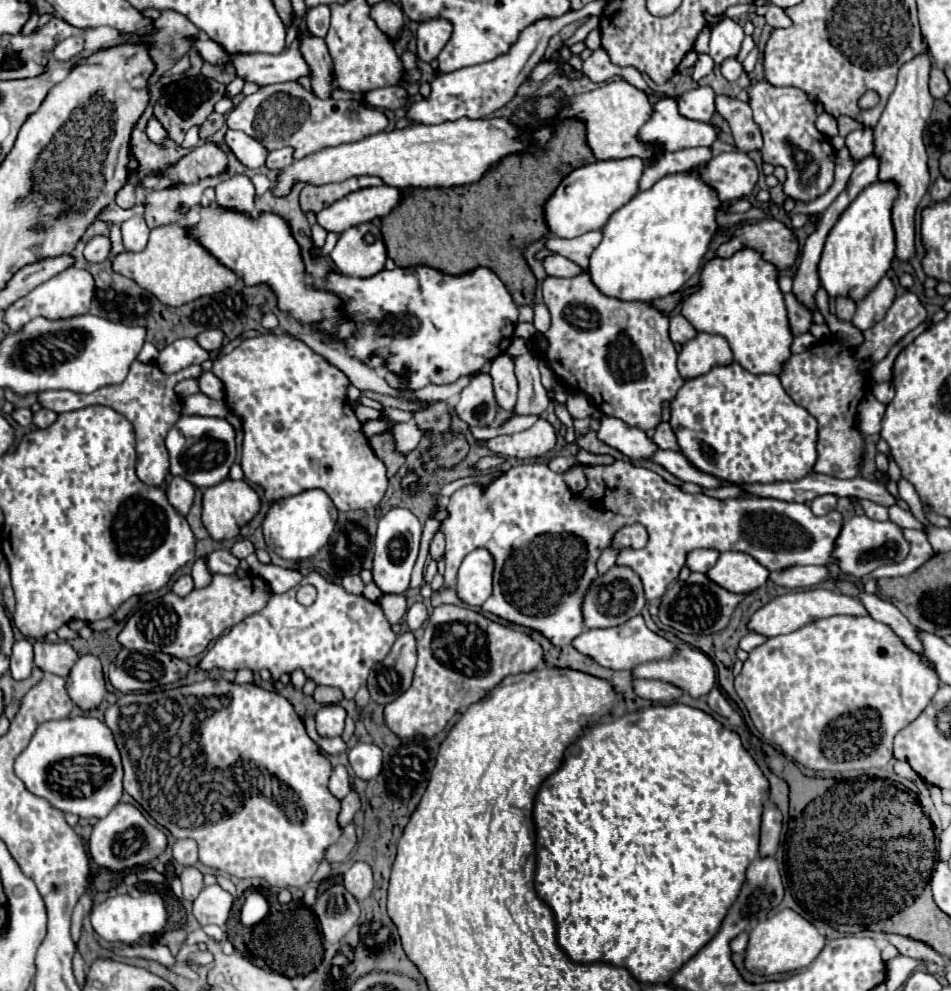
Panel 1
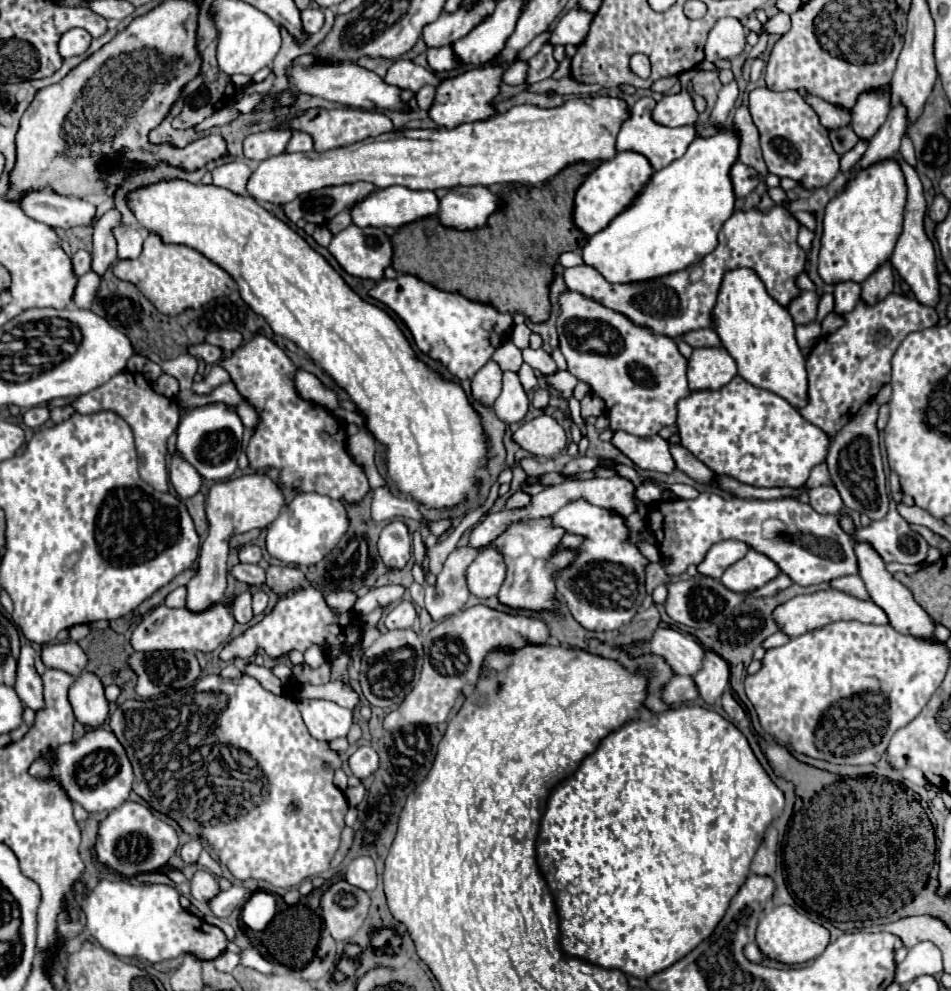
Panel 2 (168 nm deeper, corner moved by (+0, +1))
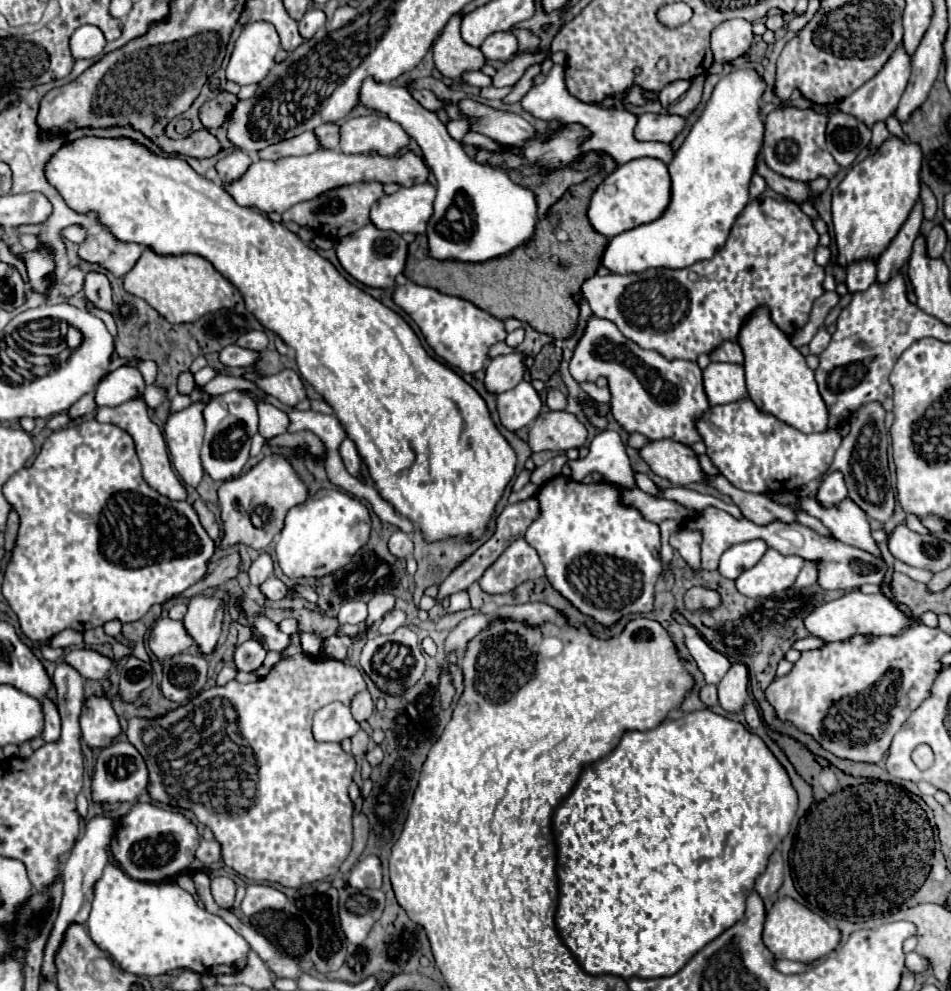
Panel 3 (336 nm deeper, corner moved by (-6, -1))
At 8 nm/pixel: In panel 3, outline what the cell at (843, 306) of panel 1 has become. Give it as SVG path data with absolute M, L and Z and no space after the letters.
M861 260L853 262L847 266L847 280L845 286L849 294L857 294L867 290L875 282L875 272L877 272L877 262L873 260Z

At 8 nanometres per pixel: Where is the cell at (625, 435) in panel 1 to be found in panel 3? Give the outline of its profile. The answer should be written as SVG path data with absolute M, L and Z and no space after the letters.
M669 438L655 440L643 446L639 454L657 476L667 478L675 486L703 482L705 474L697 462L697 454L681 442Z

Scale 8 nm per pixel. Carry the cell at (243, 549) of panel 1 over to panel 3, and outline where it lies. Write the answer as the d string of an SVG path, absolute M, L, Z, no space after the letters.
M267 552L259 554L253 562L251 562L251 568L249 568L249 578L251 578L251 584L259 586L267 576L273 574L273 560Z

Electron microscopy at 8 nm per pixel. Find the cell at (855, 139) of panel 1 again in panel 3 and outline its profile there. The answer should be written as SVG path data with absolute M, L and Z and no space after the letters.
M899 46L893 52L891 60L887 60L887 64L883 66L883 70L875 78L871 78L867 84L863 84L851 96L847 96L845 100L839 102L839 110L841 112L849 112L851 116L855 116L857 120L861 120L869 128L873 128L875 122L885 122L895 112L895 108L899 104L899 96L903 94L903 90L907 86L909 74L911 74L911 58L903 50L903 46Z

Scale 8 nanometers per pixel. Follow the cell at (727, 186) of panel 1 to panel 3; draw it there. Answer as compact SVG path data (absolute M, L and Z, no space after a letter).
M753 174L753 178L751 178L751 186L749 186L749 196L751 196L751 200L755 200L765 188L767 188L765 180L763 180L759 174Z

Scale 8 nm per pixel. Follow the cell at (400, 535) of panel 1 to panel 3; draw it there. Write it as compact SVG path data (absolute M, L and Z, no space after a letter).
M397 530L389 538L389 550L391 550L393 556L405 558L405 556L409 556L413 552L413 542L411 542L411 538L405 532Z

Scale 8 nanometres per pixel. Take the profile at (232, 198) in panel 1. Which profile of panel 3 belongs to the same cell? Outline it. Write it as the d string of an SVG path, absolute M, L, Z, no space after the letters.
M235 150L233 154L229 154L223 160L219 160L215 168L219 172L221 182L223 184L231 184L231 182L239 180L247 172L247 168L251 166L251 162L253 160L243 150Z

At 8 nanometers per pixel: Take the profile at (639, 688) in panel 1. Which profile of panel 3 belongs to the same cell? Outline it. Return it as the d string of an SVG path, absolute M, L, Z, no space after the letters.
M705 684L705 688L699 690L699 698L705 706L715 706L717 704L717 686L715 684Z

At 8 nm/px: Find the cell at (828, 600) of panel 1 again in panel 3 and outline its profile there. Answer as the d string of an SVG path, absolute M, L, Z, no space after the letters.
M851 590L845 596L825 602L817 608L813 608L807 618L803 620L805 628L809 630L809 634L825 640L825 642L833 642L833 640L847 640L853 634L883 634L883 636L895 636L901 630L913 626L913 620L907 620L907 616L903 616L903 612L899 612L899 608L895 608L895 604L891 604L891 600L887 600L885 596L879 594L863 594L859 590Z

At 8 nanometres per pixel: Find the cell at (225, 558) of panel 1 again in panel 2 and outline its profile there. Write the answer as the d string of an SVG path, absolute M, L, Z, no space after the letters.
M237 564L231 572L239 582L253 586L253 588L265 588L265 570L259 564Z

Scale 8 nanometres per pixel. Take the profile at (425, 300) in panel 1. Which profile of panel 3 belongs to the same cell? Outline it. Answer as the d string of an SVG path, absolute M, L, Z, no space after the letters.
M409 282L405 286L397 286L393 292L393 302L403 308L419 326L421 334L425 336L431 350L449 362L451 366L459 368L461 372L475 374L485 368L489 360L489 348L501 340L505 340L507 332L501 320L491 316L489 312L477 308L475 304L457 298L447 296L441 292L435 292L433 288L419 286L415 282Z

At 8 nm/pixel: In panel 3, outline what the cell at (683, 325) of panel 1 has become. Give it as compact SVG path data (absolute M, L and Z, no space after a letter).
M725 340L721 342L713 352L709 352L711 362L735 362L735 364L743 364L743 352L739 348L737 342Z

